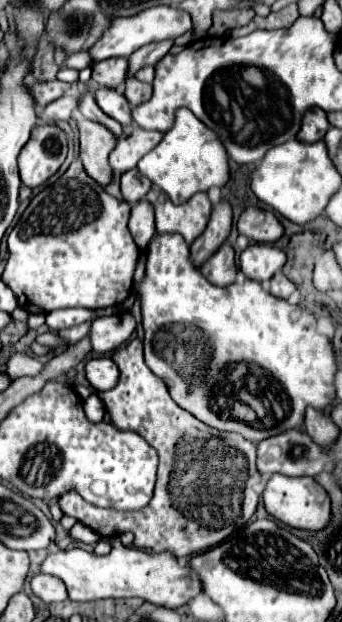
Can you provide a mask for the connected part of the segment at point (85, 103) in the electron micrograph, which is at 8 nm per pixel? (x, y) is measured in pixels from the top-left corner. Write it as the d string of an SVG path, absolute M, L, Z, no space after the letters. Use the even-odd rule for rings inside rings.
M85 90L85 92L81 94L81 98L79 98L79 112L81 112L85 118L89 118L89 120L95 120L95 122L107 126L111 132L115 132L115 136L121 136L121 124L117 124L113 118L105 116L105 114L101 112L101 108L97 106L97 102L93 100L93 94L91 94L89 90Z

